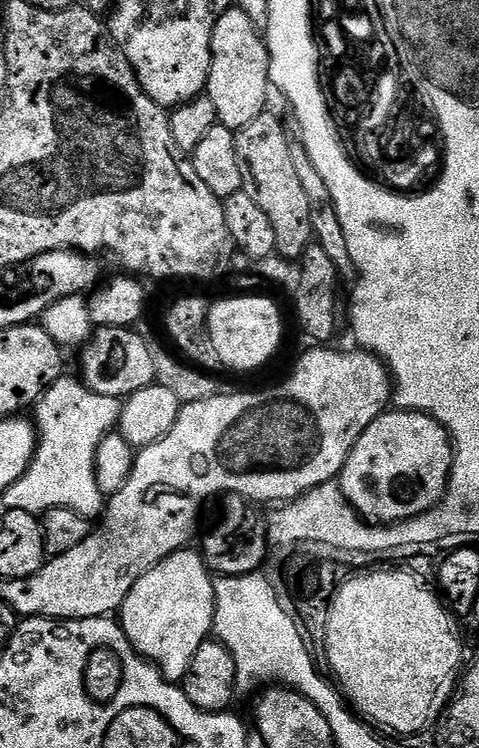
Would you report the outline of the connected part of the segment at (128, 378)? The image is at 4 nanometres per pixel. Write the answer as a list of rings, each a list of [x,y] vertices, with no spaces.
[[[96,328],[79,356],[84,385],[103,396],[127,398],[158,380],[156,352],[132,328]]]

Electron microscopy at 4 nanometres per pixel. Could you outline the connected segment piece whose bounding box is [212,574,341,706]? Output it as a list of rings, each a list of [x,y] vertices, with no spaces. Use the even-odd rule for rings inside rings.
[[[264,574],[251,576],[222,576],[215,581],[216,613],[212,619],[215,639],[230,650],[236,663],[238,678],[236,683],[241,693],[251,688],[259,689],[275,682],[319,704],[341,704],[341,699],[316,677],[308,652],[292,628],[292,620],[280,612],[281,597],[276,597],[276,588],[264,577]]]

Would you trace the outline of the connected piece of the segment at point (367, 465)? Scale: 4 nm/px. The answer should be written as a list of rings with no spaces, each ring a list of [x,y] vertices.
[[[385,410],[358,438],[340,471],[338,483],[345,498],[369,522],[398,524],[429,512],[439,504],[452,476],[454,449],[450,434],[423,410]]]

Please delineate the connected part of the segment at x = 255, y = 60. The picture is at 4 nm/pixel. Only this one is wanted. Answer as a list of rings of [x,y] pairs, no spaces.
[[[231,7],[218,18],[212,35],[212,65],[208,75],[208,87],[206,95],[214,107],[218,110],[219,123],[225,124],[227,128],[239,130],[250,126],[258,114],[262,114],[269,107],[268,92],[270,93],[270,58],[268,56],[268,45],[261,29],[250,22],[250,18],[238,7]]]

